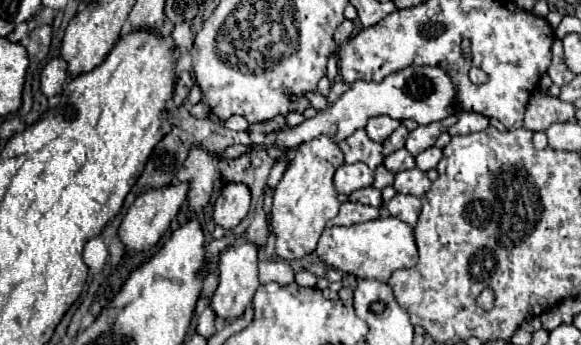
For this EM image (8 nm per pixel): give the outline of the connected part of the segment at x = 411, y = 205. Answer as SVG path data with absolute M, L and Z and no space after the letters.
M396 194L390 202L386 202L386 208L388 208L390 216L400 218L402 222L414 226L418 222L422 202L420 202L420 198L410 196L410 194Z

